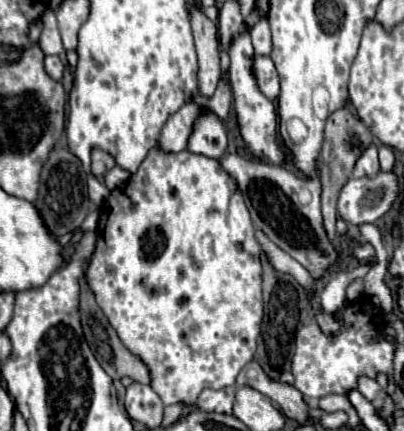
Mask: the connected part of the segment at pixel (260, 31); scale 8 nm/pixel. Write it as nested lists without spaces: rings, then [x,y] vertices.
[[[262,18],[258,24],[254,24],[252,44],[254,44],[256,54],[270,56],[270,52],[272,52],[272,34],[270,34],[270,24],[268,24],[266,18]]]

